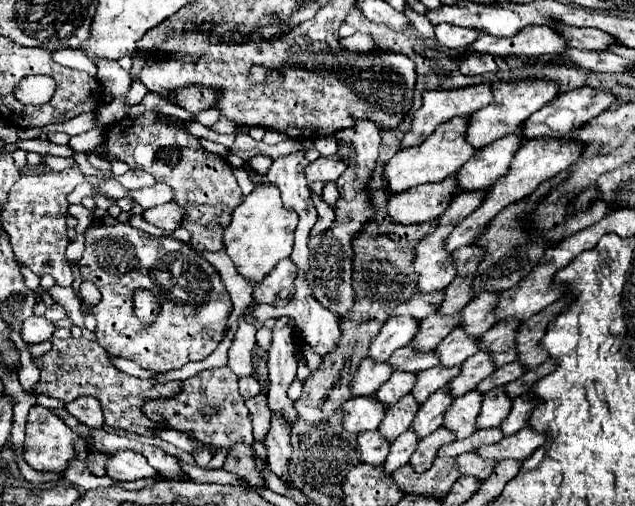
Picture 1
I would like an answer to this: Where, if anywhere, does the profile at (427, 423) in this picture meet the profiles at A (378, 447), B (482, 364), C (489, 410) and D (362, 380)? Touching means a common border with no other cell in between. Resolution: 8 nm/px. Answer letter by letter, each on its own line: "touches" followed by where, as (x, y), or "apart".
A: apart
B: touches (449, 392)
C: apart
D: apart

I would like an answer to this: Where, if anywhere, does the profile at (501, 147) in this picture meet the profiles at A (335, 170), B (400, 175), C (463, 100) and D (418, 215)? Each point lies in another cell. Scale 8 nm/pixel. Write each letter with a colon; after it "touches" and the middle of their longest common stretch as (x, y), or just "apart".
A: apart
B: touches (464, 163)
C: apart
D: touches (457, 182)

